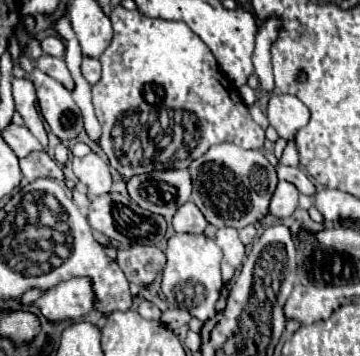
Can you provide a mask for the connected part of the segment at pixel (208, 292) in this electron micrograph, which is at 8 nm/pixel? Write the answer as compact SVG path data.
M175 234L169 238L167 244L167 266L163 270L163 294L167 296L167 302L175 308L185 308L191 312L191 316L199 320L209 320L215 314L215 302L219 298L219 292L223 288L221 280L221 248L203 234Z

